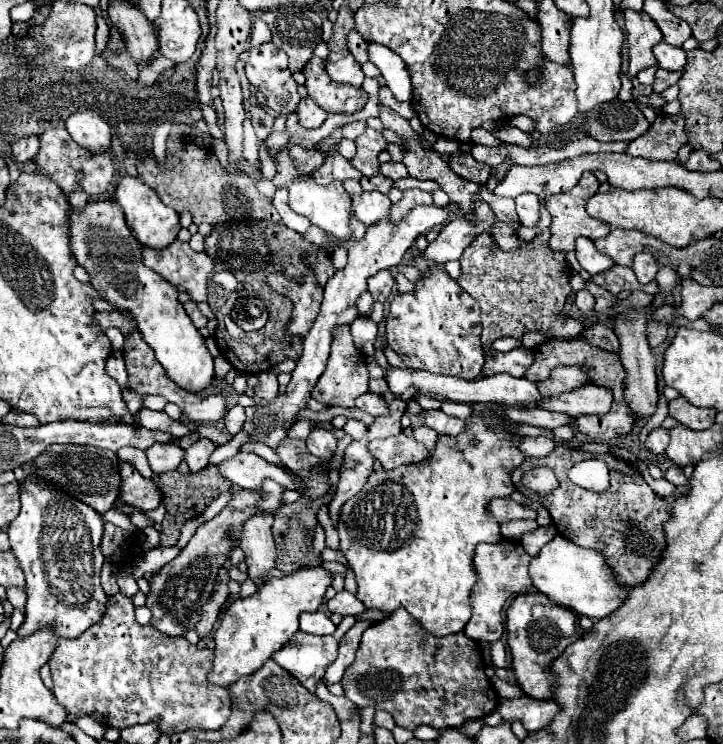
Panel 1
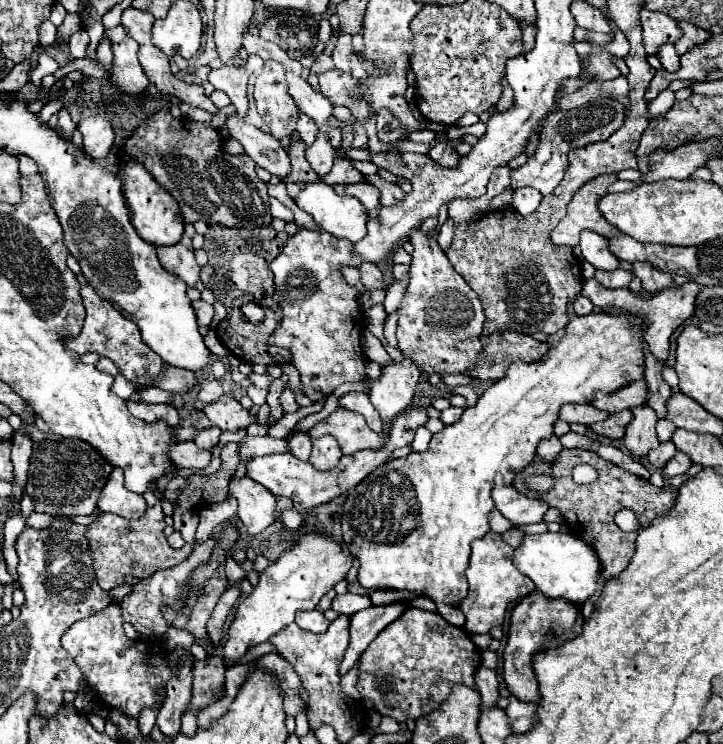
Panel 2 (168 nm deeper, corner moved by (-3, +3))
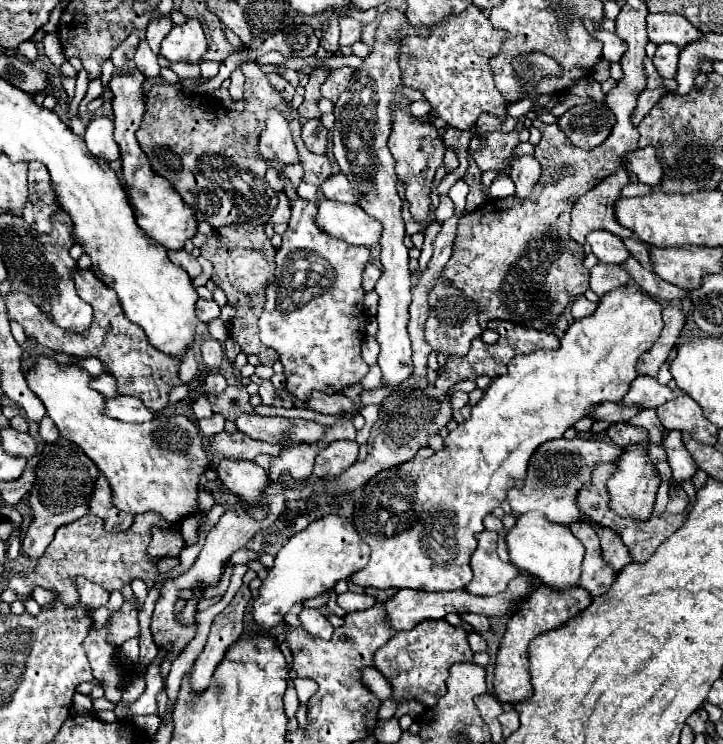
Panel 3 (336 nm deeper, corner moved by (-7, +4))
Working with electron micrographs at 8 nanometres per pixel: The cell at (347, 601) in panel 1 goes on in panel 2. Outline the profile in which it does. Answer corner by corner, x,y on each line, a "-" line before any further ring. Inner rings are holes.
345,593
345,595
337,595
333,599
331,609
335,609
337,613
343,615
353,615
361,609
367,609
371,605
371,599
367,595
353,595
353,593

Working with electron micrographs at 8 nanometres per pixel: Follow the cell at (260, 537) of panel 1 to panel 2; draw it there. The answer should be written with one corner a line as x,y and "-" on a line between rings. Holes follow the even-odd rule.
241,477
229,483
229,495
239,503
239,519
247,527
249,535
259,535
275,519
275,495
263,485

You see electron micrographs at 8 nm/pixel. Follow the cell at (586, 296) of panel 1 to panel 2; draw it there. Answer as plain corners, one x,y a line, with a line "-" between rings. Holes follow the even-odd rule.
577,297
575,299
575,303
573,303
573,311
575,311
575,315
589,315
589,313
593,313
595,311
595,307
593,307
593,303
587,299
587,297

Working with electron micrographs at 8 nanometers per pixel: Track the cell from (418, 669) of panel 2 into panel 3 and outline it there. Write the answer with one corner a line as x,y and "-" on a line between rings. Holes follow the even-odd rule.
423,620
413,630
397,632
383,648
375,652
375,668
387,676
393,688
393,698
397,704
407,700
419,700
423,706
431,708
445,694
445,682
449,678
451,664
473,662
473,650
463,628
451,626
447,620

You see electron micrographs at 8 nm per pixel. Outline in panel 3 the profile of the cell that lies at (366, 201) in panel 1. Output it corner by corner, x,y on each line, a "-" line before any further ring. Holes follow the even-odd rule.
337,172
333,176
329,176
323,184
321,184
321,192
325,194
325,198
329,200
341,200
341,202
357,202
359,198
353,194
349,180
343,172

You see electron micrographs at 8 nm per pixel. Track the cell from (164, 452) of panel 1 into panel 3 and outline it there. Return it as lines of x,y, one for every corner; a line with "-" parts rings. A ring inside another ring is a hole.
219,432
215,436
209,436
209,466
219,466
219,462
225,460
253,460
257,454
271,454
277,456
283,446
281,444
269,444
251,440
249,436
243,436
243,432
227,434

